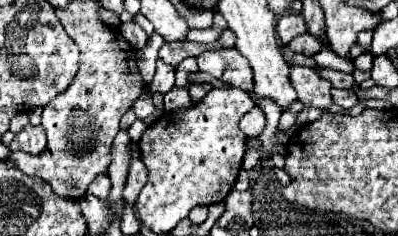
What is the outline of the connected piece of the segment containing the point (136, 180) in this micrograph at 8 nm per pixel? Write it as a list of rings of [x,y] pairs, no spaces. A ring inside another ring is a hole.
[[[131,159],[131,167],[123,189],[123,201],[133,205],[145,183],[147,183],[147,167],[141,163],[141,159]]]

